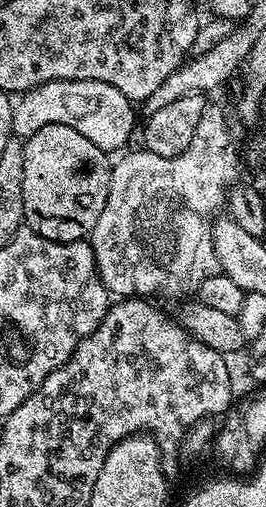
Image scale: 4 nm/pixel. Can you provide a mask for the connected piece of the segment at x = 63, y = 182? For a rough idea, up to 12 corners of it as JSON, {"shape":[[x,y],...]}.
{"shape":[[50,125],[24,141],[24,225],[83,241],[113,162]]}

